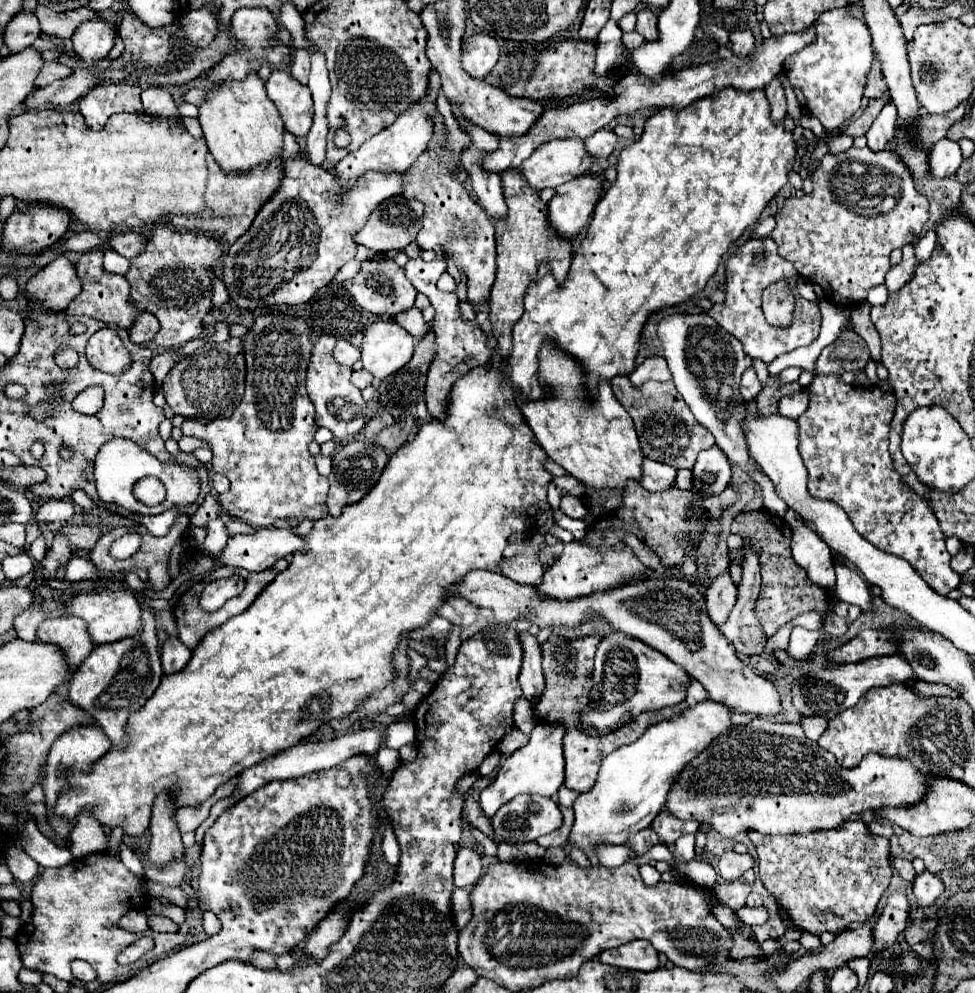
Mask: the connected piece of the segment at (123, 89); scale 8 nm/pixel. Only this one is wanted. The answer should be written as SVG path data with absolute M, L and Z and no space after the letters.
M108 82L92 88L80 100L80 114L92 130L102 130L106 120L116 112L142 112L140 86L124 82Z

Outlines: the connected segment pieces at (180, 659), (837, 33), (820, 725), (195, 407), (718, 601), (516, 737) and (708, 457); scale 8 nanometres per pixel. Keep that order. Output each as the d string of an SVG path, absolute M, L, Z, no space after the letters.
M170 636L162 646L160 658L162 658L164 674L174 674L188 664L188 660L192 658L192 650L186 644L182 644L176 636Z
M834 8L820 14L814 22L816 38L812 44L794 52L784 62L784 72L796 92L800 106L816 116L828 134L836 134L860 108L868 72L874 60L872 36L862 18L854 18L848 8Z
M808 716L808 718L802 718L802 728L804 728L804 734L810 738L810 740L818 740L826 726L828 726L828 720L826 718L820 718L820 716Z
M230 338L226 342L212 342L210 346L198 348L192 356L178 362L164 378L162 390L168 406L180 416L202 416L208 420L230 418L244 394L244 354L242 340Z
M722 572L714 578L706 590L706 608L716 626L722 626L728 620L728 614L736 602L736 586L730 578L730 572Z
M516 728L514 732L510 732L510 734L506 734L506 736L502 738L502 742L498 744L498 752L510 756L510 754L516 752L518 748L522 748L526 742L528 742L528 736Z
M716 444L698 454L692 472L694 488L698 494L720 494L730 484L728 458Z

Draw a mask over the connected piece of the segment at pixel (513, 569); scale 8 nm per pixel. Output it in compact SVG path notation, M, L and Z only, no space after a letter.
M536 534L530 548L526 548L522 554L516 554L514 558L502 560L502 574L512 578L514 582L538 586L542 582L542 576L550 568L550 564L542 564L538 558L538 552L544 548L544 536Z

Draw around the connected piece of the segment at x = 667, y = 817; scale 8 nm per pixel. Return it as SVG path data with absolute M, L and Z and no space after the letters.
M662 810L658 818L654 818L652 828L666 844L672 844L682 834L696 834L696 830L700 828L700 822L698 820L680 820L672 816L668 810Z

